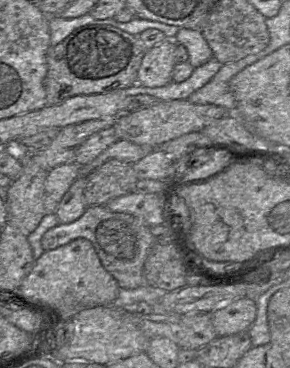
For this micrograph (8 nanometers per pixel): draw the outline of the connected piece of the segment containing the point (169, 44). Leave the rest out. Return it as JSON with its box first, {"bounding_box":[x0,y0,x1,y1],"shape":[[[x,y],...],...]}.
{"bounding_box":[137,39,175,87],"shape":[[[165,39],[145,51],[137,83],[145,87],[162,87],[172,81],[175,63],[175,41]]]}

